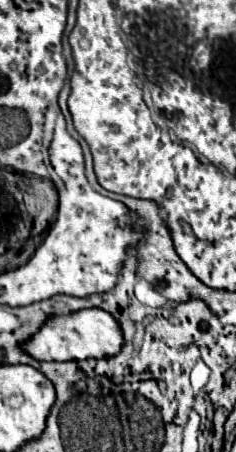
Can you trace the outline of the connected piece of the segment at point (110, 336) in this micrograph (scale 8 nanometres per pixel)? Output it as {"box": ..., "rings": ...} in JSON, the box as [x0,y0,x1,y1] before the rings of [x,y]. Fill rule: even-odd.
{"box":[23,308,123,362],"rings":[[[89,308],[79,310],[67,316],[51,316],[45,326],[29,338],[29,342],[23,346],[27,354],[31,354],[35,360],[55,360],[55,362],[67,362],[67,360],[87,360],[87,358],[107,358],[121,352],[123,346],[123,332],[115,316],[101,308]]]}

